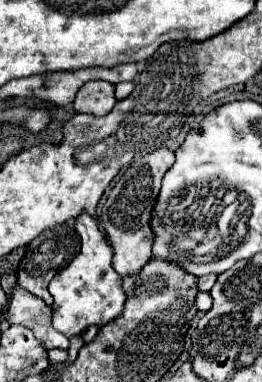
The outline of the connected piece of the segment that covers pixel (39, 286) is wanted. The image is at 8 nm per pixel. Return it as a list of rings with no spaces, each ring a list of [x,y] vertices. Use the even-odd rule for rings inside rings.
[[[65,223],[65,231],[63,231],[63,233],[59,231],[59,233],[55,235],[55,239],[45,239],[45,241],[35,239],[33,243],[27,245],[25,257],[23,257],[21,263],[19,263],[17,283],[19,283],[21,287],[25,287],[29,293],[33,293],[33,295],[37,295],[39,299],[43,299],[47,305],[53,305],[53,297],[49,295],[47,285],[49,285],[49,281],[51,281],[65,265],[71,263],[71,259],[79,253],[79,249],[81,249],[81,239],[77,237],[75,227],[73,227],[73,225],[67,225],[67,223]]]

